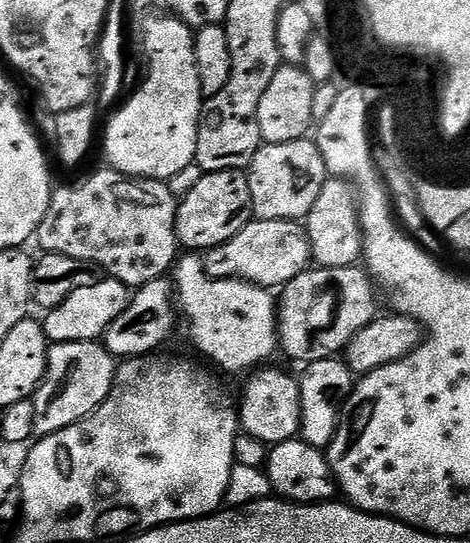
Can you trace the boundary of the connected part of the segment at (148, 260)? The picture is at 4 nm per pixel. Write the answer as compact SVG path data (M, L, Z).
M101 168L87 176L75 186L62 186L50 195L48 212L36 235L36 242L47 254L63 254L76 260L96 264L106 271L109 277L122 282L125 286L137 288L152 280L163 277L175 265L180 254L176 236L176 212L179 199L175 198L169 185L151 178L139 180L129 178L118 170Z

